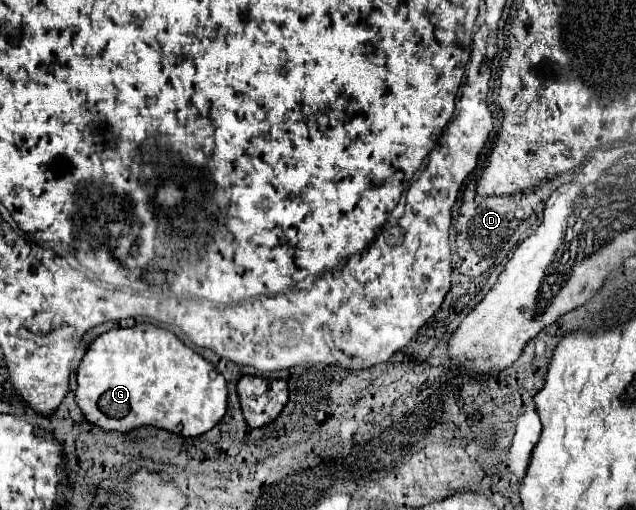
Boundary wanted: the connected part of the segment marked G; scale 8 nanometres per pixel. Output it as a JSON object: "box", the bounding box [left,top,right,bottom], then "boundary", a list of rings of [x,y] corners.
{"box":[76,323,228,437],"boundary":[[[140,323],[130,329],[106,331],[90,345],[78,367],[76,403],[90,423],[108,431],[126,433],[142,425],[154,425],[184,437],[194,437],[210,431],[224,417],[228,387],[222,373],[208,359],[184,345],[172,331],[152,323]]]}

